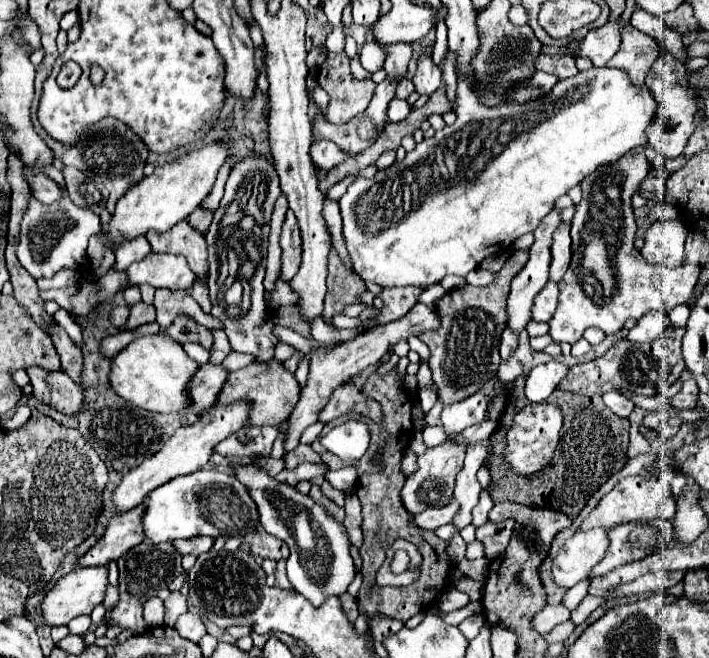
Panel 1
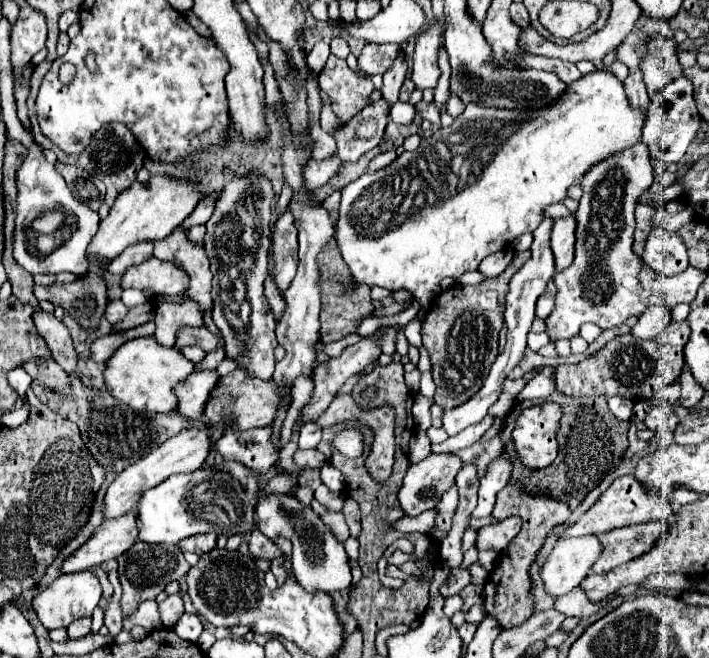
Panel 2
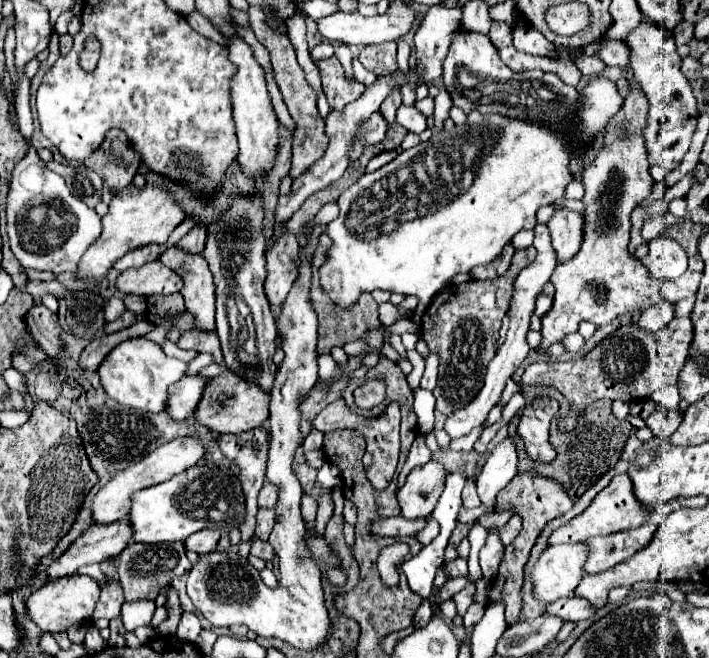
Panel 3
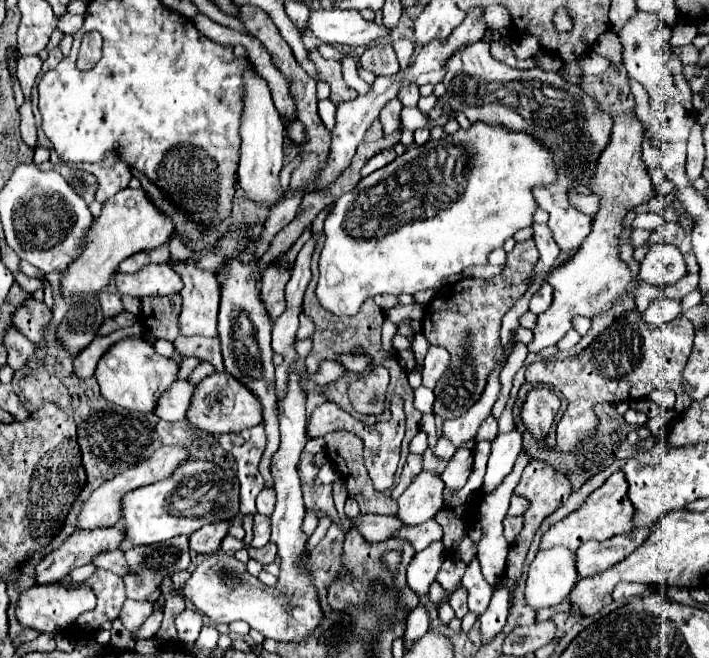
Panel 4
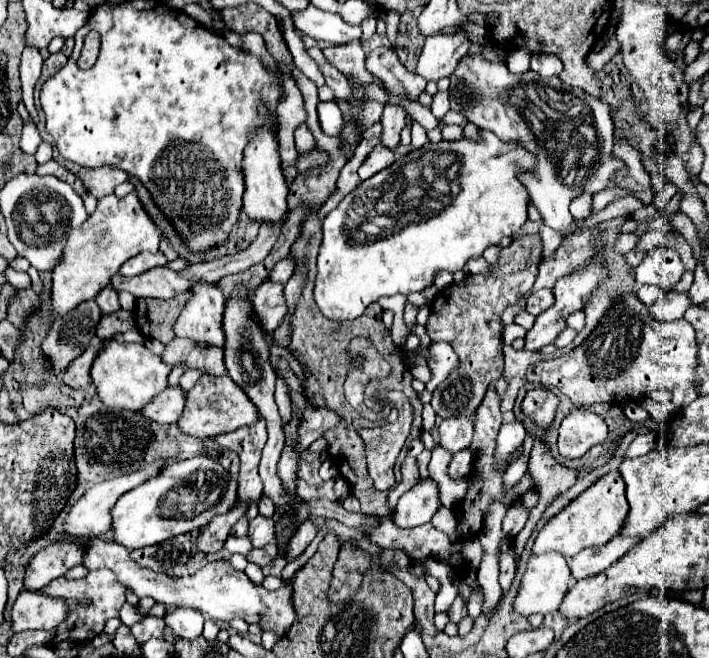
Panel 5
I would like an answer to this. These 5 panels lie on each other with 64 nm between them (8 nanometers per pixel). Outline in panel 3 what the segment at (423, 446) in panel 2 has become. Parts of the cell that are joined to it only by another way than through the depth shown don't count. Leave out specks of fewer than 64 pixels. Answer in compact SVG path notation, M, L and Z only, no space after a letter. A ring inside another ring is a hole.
M416 438L414 444L412 444L412 448L410 448L410 454L408 454L408 458L406 458L406 464L404 464L404 468L402 468L400 476L398 476L398 488L404 486L406 476L408 476L408 472L410 472L412 468L422 466L422 464L426 464L428 460L430 460L430 450L428 450L424 438Z

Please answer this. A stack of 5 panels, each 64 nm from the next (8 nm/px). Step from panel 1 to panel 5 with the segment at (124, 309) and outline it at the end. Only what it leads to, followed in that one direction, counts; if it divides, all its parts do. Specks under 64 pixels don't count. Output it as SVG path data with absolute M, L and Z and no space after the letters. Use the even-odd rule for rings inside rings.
M106 286L104 290L100 290L94 300L96 300L96 304L100 306L102 314L110 314L110 312L116 312L116 310L120 308L120 304L118 304L118 294L116 294L116 290L114 290L112 286Z

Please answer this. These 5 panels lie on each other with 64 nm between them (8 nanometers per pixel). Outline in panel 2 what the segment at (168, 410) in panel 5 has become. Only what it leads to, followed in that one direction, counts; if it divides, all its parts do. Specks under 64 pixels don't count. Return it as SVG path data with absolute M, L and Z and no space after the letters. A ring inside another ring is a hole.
M214 370L204 372L192 372L186 380L176 384L174 394L178 398L176 412L190 418L200 420L204 414L204 400L208 400L208 394L216 386L218 374Z

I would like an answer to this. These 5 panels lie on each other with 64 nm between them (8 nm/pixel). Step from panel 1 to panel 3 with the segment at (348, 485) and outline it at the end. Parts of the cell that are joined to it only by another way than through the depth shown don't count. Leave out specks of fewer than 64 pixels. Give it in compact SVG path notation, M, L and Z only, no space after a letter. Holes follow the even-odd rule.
M326 462L322 468L320 468L320 472L318 472L318 480L320 480L320 484L322 486L326 486L326 488L336 488L336 486L340 486L340 470L334 466L334 464L330 464L330 462Z

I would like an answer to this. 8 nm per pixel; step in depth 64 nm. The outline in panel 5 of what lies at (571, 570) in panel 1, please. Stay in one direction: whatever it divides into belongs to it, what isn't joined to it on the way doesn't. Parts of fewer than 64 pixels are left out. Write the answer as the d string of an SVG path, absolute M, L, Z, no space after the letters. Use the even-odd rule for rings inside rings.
M546 552L540 556L530 556L528 568L520 580L520 588L514 598L514 612L518 616L532 616L532 614L548 614L558 610L564 594L572 586L572 576L568 572L568 560L556 552Z

